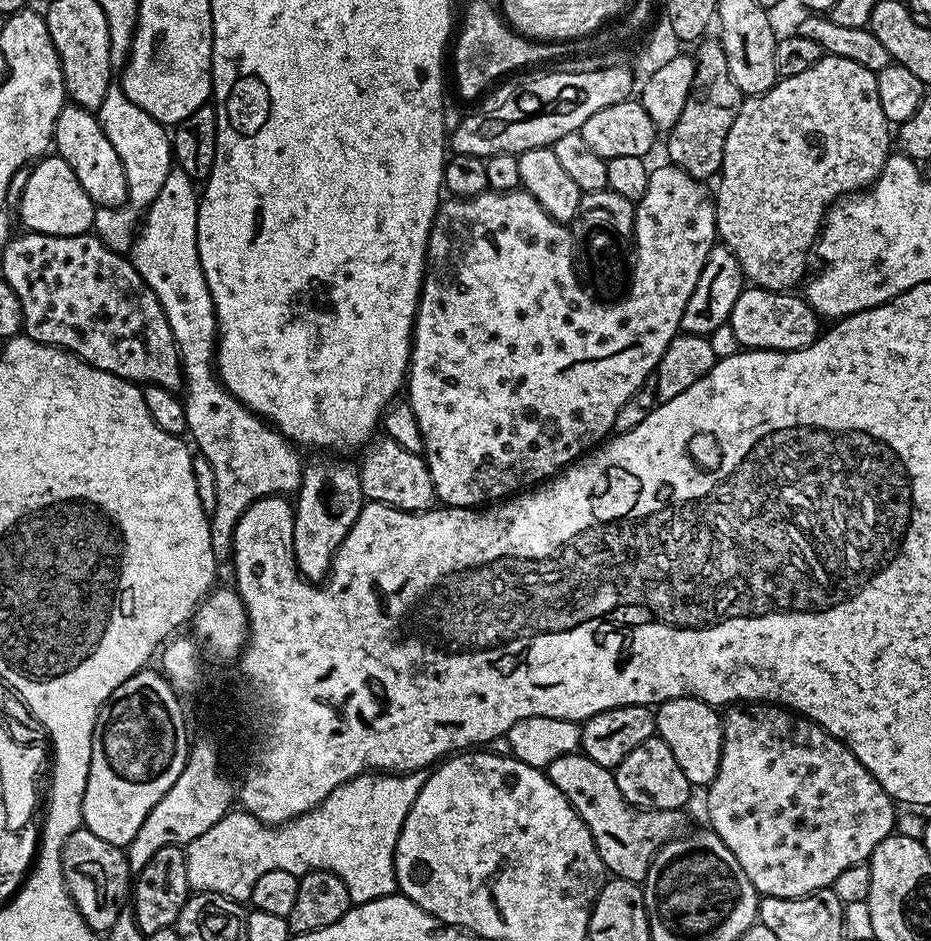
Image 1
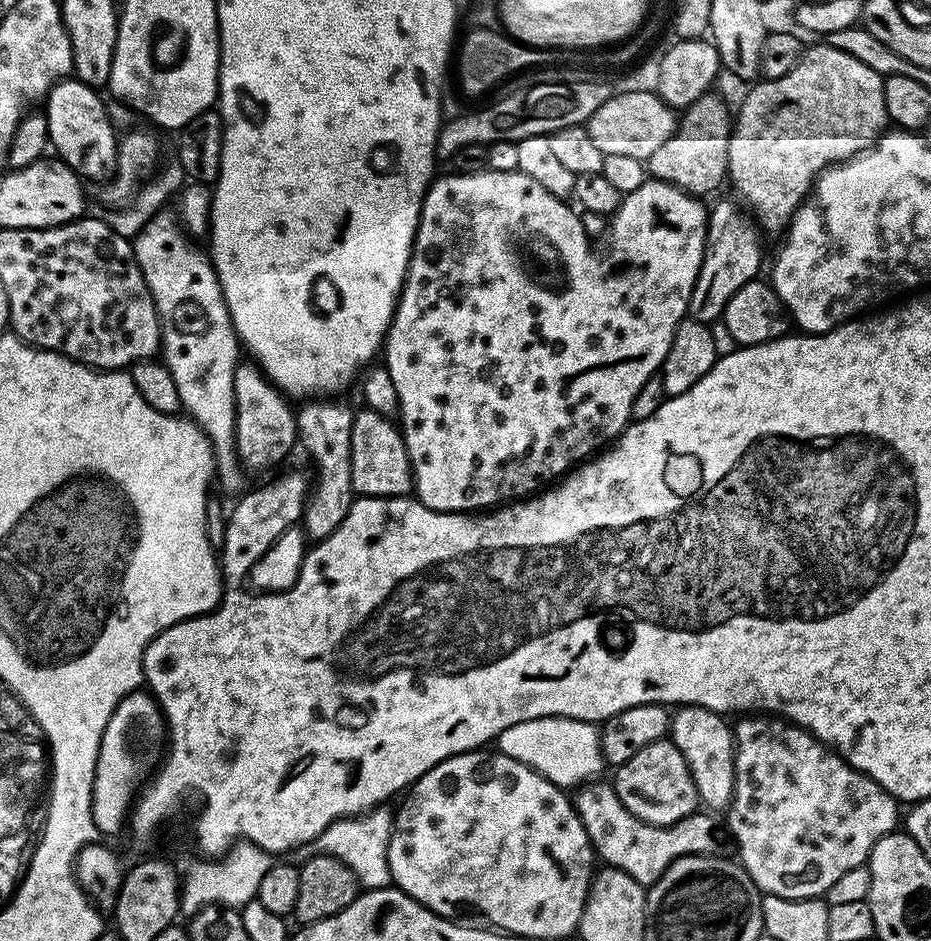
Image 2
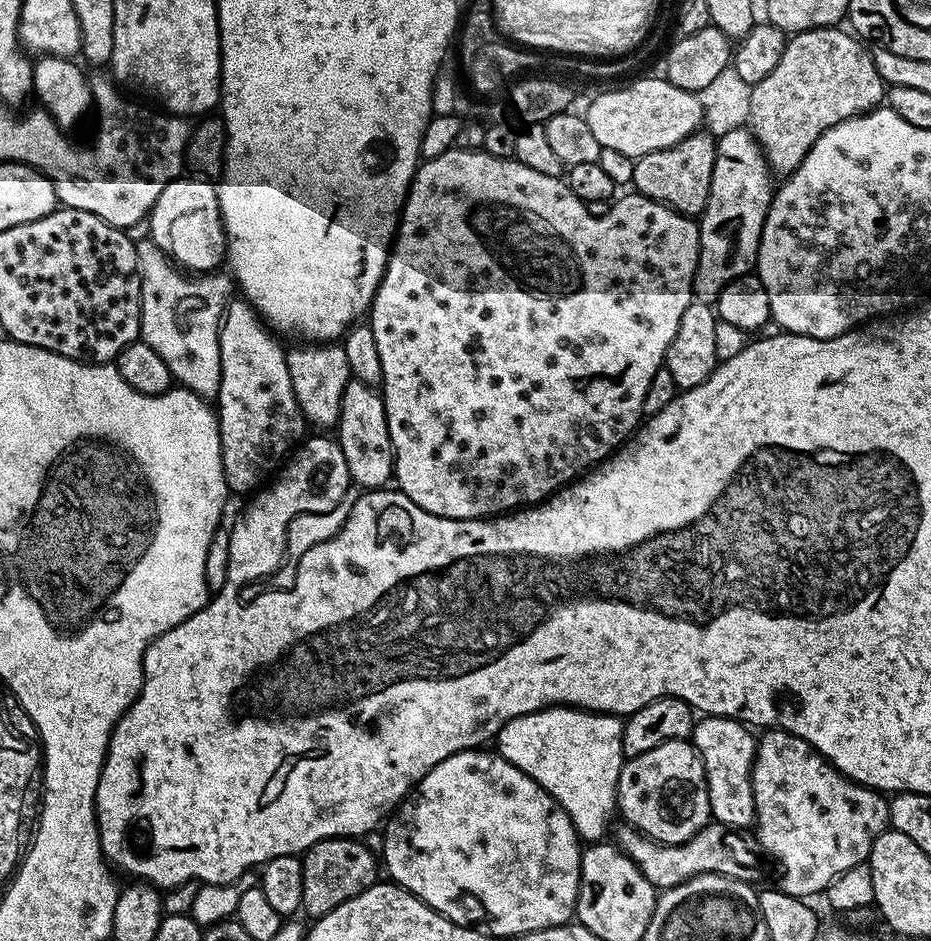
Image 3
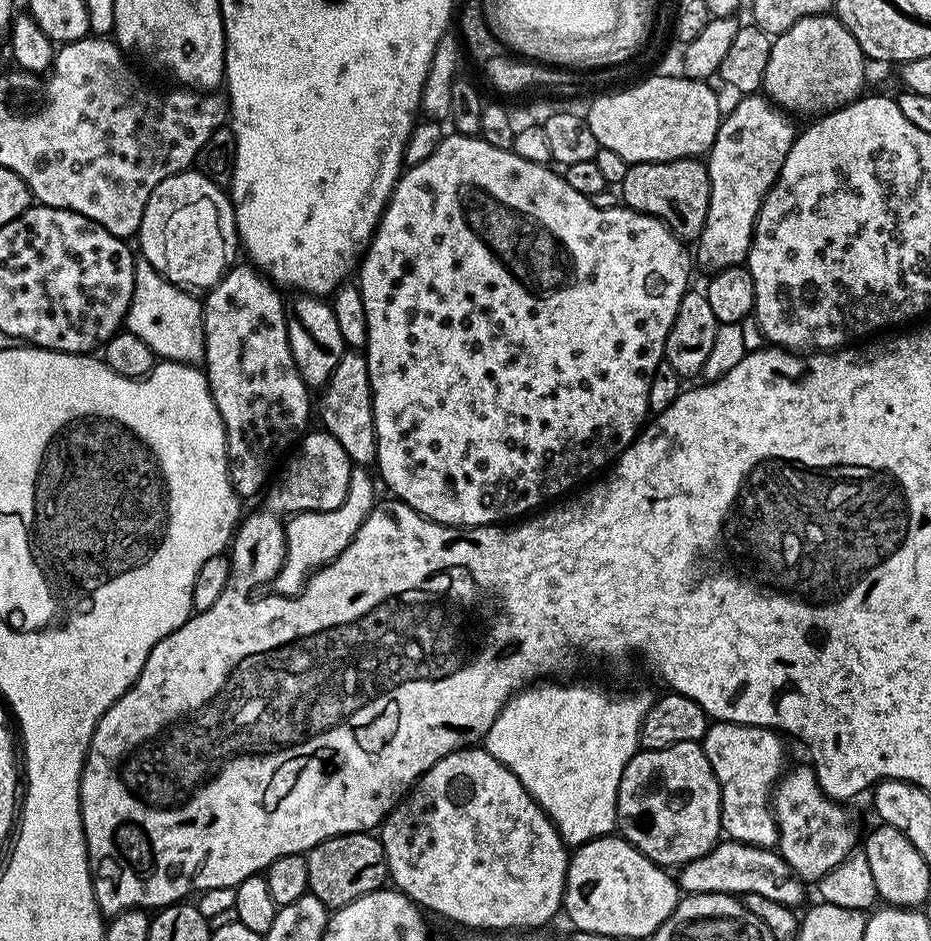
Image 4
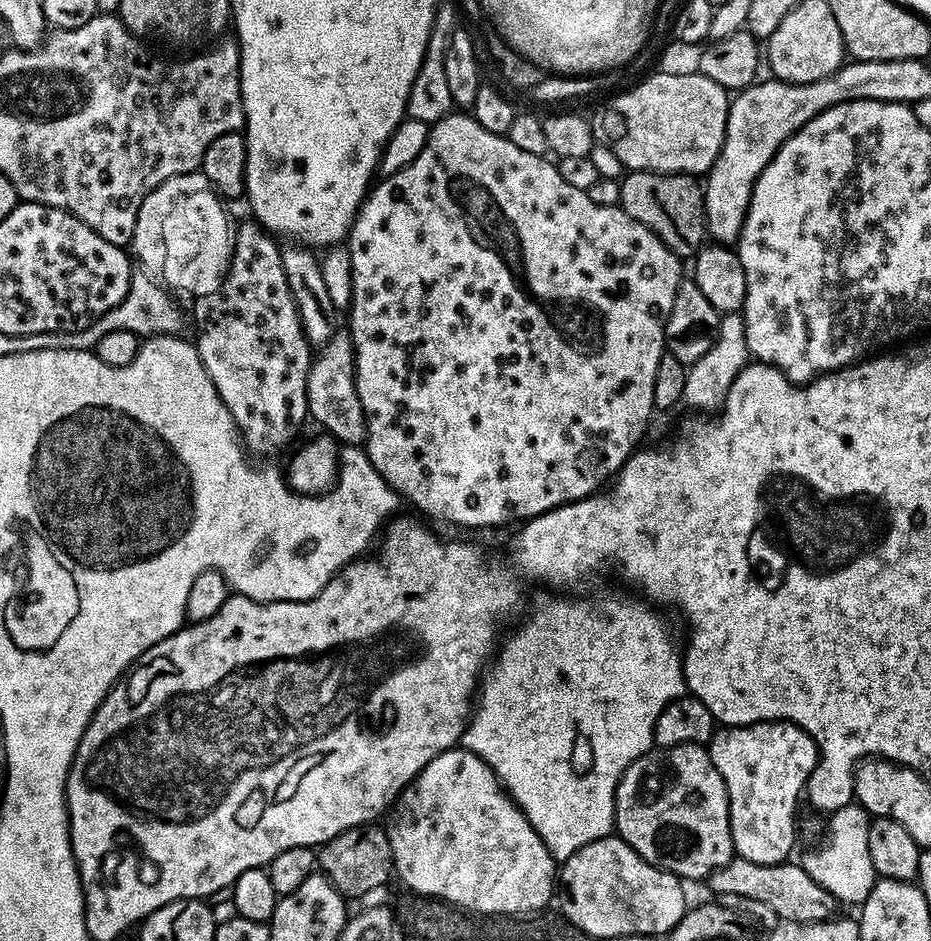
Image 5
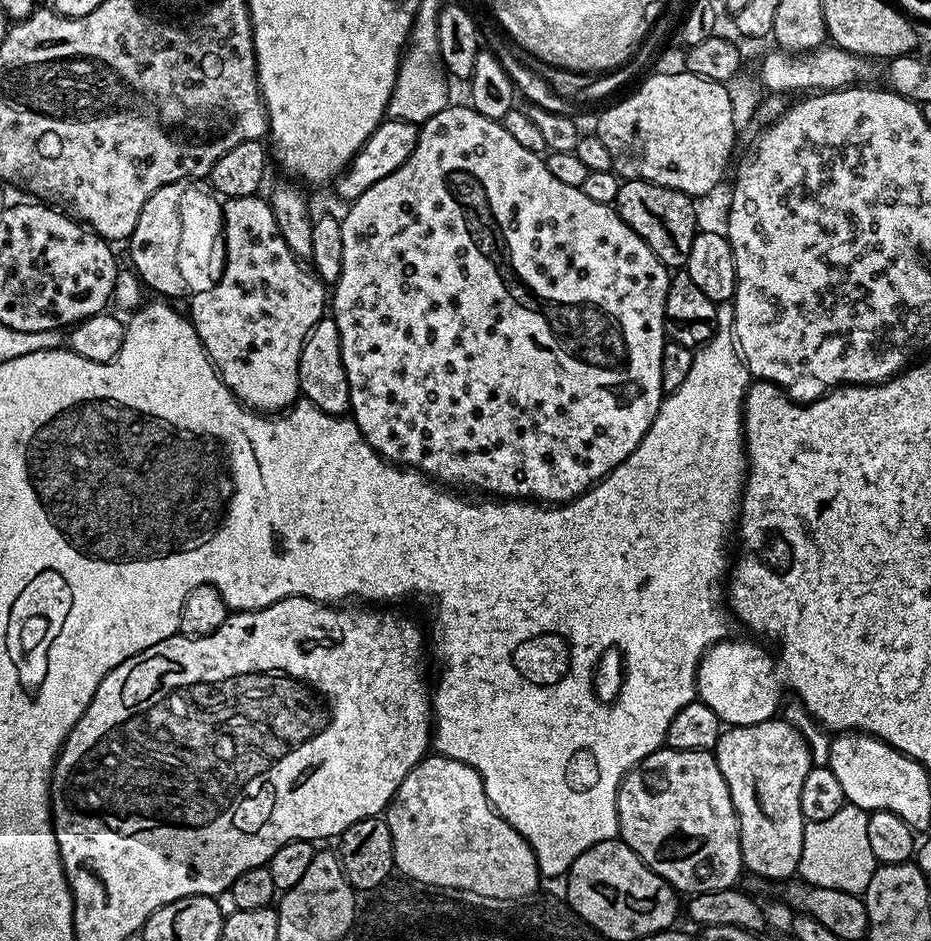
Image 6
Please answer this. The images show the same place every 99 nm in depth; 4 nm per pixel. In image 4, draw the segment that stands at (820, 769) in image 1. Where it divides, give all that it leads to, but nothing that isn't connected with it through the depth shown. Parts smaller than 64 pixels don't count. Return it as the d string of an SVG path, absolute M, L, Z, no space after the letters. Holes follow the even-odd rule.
M789 767L776 781L770 803L776 816L780 855L801 880L820 882L853 855L858 836L856 840L856 824L844 809L847 807L839 800L830 799L818 782L815 767L807 767Z

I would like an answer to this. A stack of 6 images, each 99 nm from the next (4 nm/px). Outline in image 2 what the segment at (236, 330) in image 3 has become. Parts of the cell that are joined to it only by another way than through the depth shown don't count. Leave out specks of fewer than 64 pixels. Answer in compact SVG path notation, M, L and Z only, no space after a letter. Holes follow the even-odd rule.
M237 363L234 374L234 402L236 403L236 457L240 460L241 468L252 472L264 472L275 464L280 464L295 449L298 444L296 435L296 413L289 397L285 396L255 363Z

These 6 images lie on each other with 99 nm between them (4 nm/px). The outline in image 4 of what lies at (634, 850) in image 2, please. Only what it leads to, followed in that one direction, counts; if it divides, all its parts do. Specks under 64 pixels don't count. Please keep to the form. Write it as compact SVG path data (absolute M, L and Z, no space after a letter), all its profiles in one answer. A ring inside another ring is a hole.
M721 839L704 856L690 860L679 869L678 883L685 893L730 892L733 894L762 894L770 902L797 906L804 900L805 881L801 880L779 851L755 848L737 840Z

